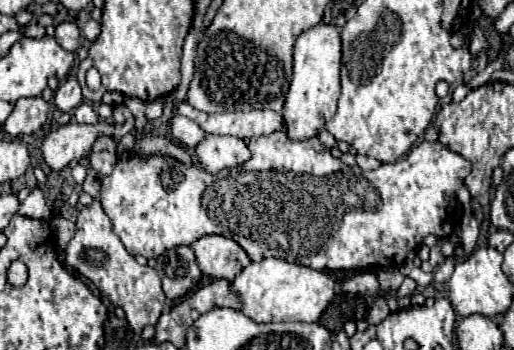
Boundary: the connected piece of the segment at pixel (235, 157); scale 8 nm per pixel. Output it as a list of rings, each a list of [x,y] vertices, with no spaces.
[[[206,136],[198,146],[196,154],[200,158],[200,164],[216,174],[224,168],[232,168],[238,164],[244,164],[250,158],[250,152],[246,144],[240,138],[234,136]]]

